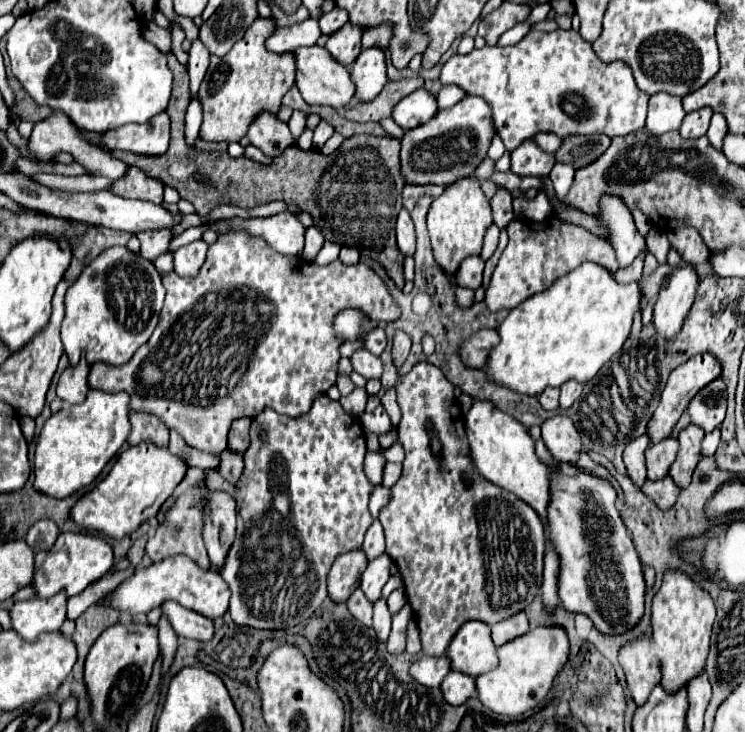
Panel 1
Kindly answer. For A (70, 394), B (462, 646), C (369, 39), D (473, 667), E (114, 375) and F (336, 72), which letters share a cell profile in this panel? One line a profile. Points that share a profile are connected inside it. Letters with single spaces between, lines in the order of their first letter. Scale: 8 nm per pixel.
A
B D
C
E
F

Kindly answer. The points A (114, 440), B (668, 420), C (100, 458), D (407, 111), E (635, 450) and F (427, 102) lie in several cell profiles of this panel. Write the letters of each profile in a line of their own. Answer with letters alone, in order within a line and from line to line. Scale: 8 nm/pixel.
A C
B
D F
E

